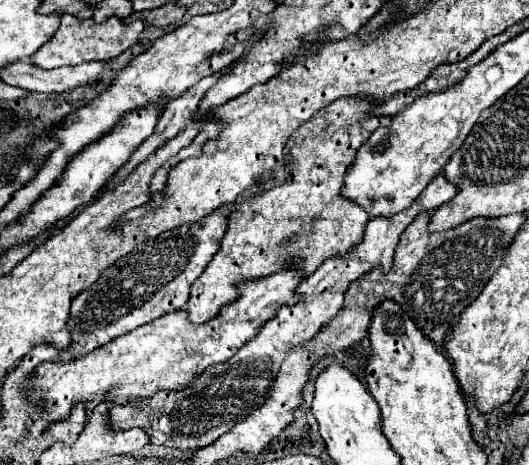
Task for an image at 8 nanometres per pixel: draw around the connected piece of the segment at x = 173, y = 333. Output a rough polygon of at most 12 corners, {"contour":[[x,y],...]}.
{"contour":[[302,274],[238,282],[210,322],[164,314],[72,362],[42,362],[26,384],[44,406],[30,434],[74,400],[184,390],[230,360]]}

